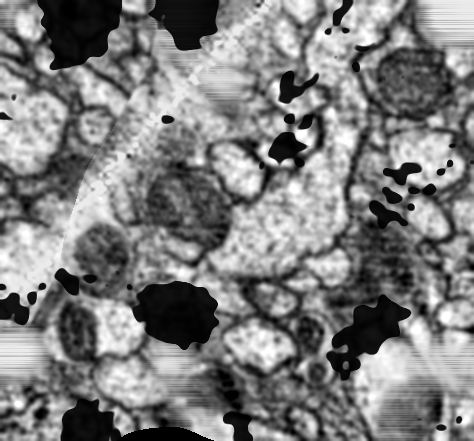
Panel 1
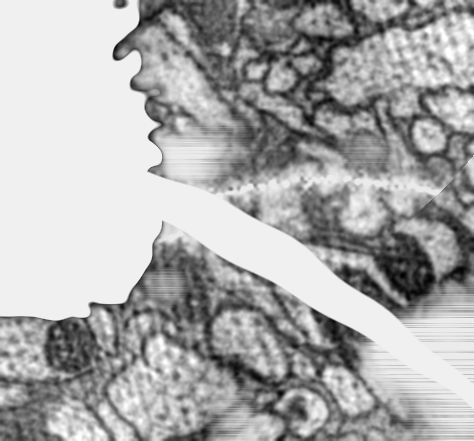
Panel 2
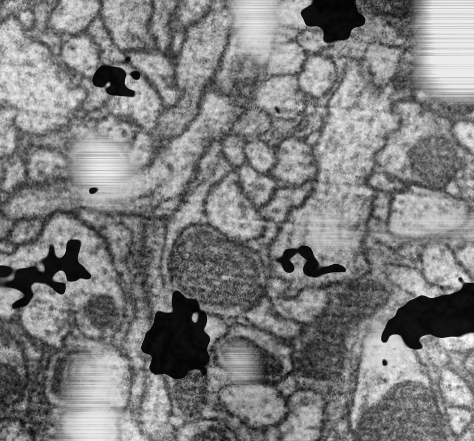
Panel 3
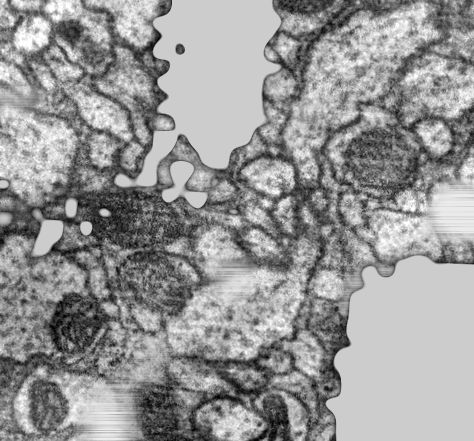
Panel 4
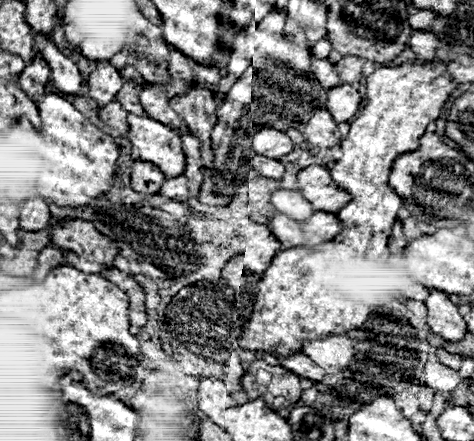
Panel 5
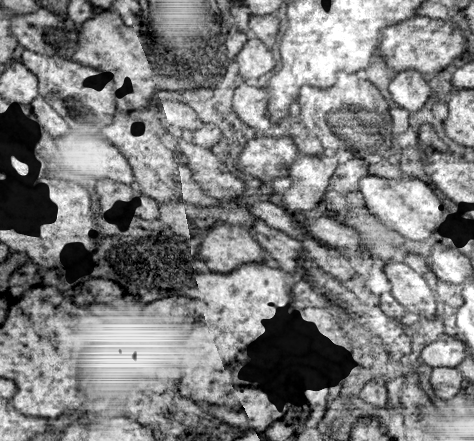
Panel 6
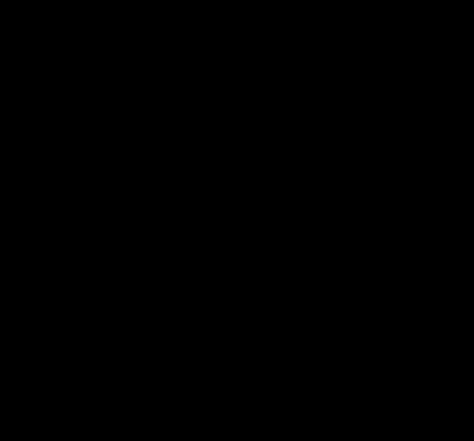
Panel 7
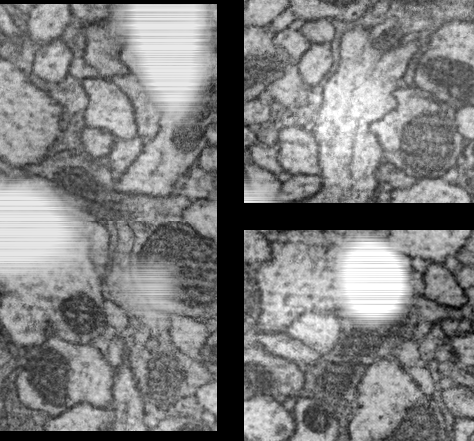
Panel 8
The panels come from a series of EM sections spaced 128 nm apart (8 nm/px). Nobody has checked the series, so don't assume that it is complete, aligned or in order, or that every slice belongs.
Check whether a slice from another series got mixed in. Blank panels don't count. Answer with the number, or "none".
none

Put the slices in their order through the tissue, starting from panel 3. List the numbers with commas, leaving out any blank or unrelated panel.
3, 8, 5, 1, 4, 6, 2

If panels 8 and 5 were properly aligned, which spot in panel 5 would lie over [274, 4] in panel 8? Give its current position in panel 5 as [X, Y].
[302, 42]

